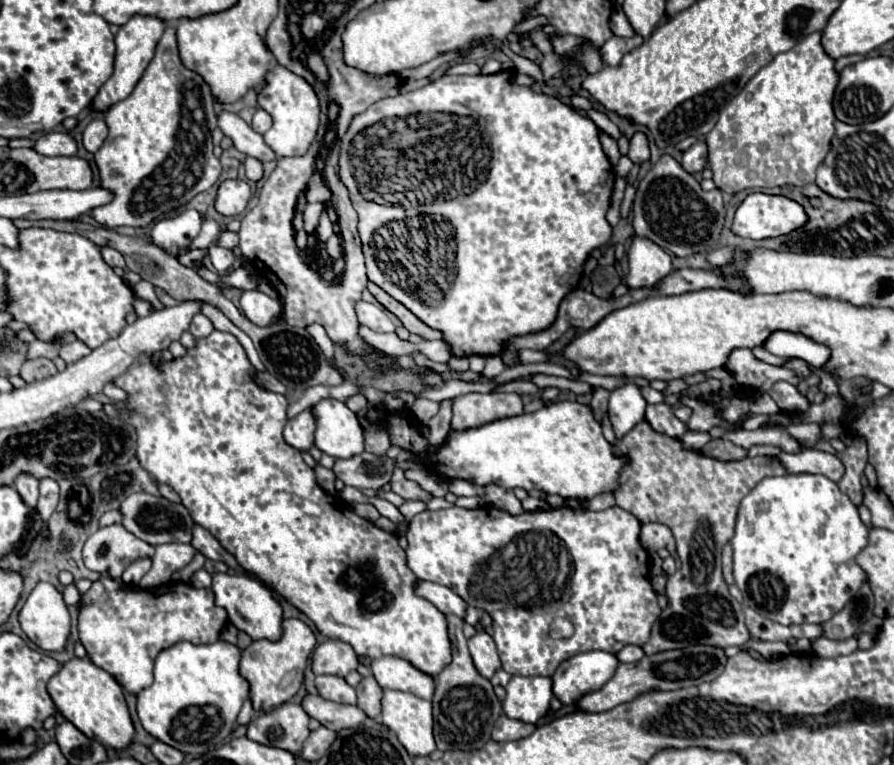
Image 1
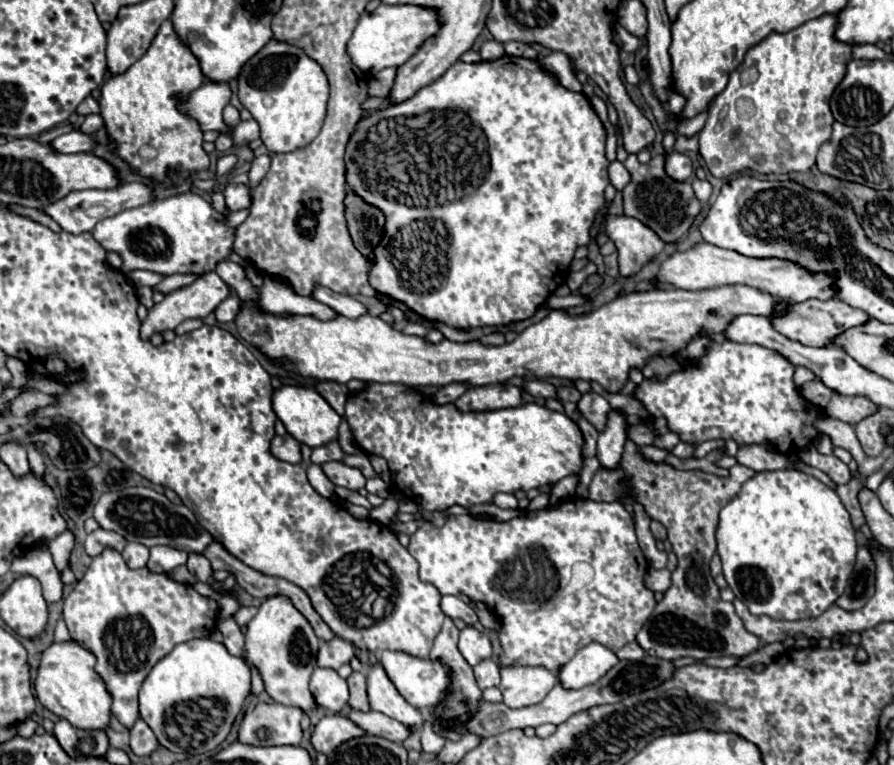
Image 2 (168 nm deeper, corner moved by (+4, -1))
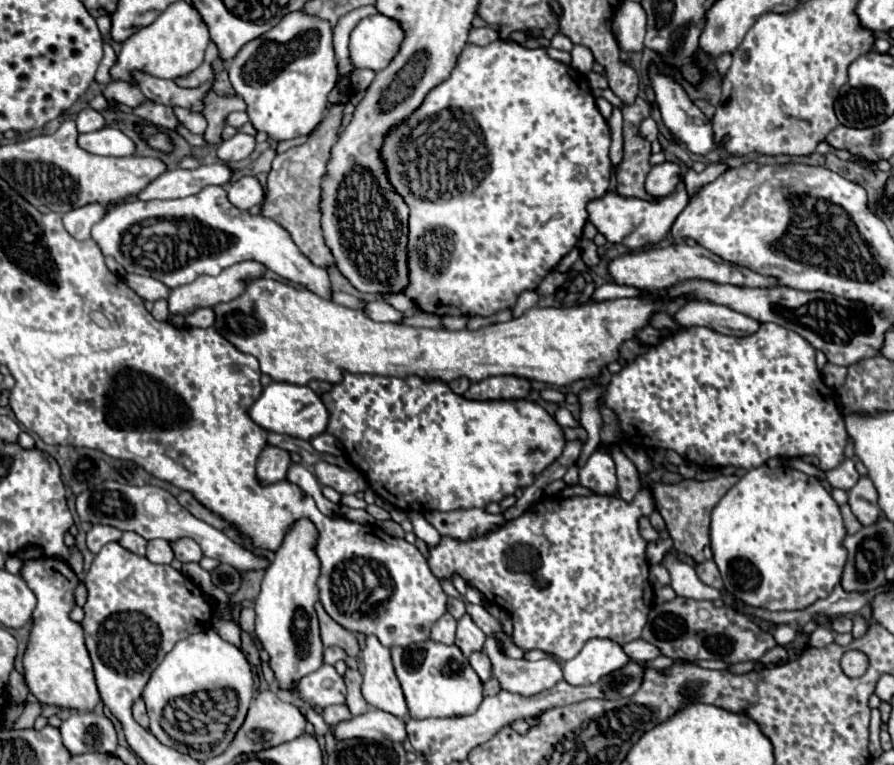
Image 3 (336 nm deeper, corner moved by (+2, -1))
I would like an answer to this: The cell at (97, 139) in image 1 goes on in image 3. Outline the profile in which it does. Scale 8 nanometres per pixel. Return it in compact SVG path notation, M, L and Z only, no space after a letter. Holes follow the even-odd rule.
M92 107L82 109L82 111L78 113L78 117L76 117L76 127L78 127L80 133L92 133L92 131L98 131L98 129L102 129L104 125L106 125L106 121L104 121L102 113L94 111Z

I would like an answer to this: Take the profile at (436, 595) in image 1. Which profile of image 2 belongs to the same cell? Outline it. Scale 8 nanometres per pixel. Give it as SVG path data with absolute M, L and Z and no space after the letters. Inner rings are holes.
M444 595L440 601L440 609L450 617L450 619L462 619L466 625L476 623L476 613L472 607L468 607L460 597L456 595Z

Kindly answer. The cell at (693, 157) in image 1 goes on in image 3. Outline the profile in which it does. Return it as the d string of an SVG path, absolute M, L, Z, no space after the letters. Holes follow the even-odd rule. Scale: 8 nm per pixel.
M660 163L654 165L646 177L646 193L652 197L666 197L674 191L680 181L680 167L676 163Z

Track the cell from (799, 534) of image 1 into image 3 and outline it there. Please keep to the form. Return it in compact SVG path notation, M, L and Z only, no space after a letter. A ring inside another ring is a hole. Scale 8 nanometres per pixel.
M762 465L750 469L718 501L710 519L710 547L724 581L724 589L752 607L770 611L806 609L816 599L828 597L840 583L848 557L842 545L846 529L836 501L816 477L808 477L792 467Z

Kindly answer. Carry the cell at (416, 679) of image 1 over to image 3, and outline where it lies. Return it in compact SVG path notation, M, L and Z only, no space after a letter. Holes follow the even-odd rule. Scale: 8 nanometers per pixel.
M426 639L422 643L412 643L410 647L392 647L392 661L412 719L470 715L484 699L480 677L456 645Z

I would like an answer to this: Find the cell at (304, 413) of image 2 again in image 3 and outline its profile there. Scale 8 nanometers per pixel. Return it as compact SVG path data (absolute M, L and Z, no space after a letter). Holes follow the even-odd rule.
M270 383L262 391L262 395L252 403L252 407L248 409L248 415L254 423L258 423L266 431L298 437L304 441L324 433L328 423L328 411L322 405L320 397L310 387L292 385L292 383Z

